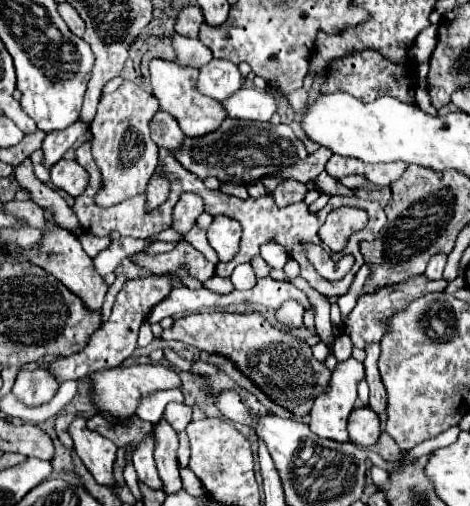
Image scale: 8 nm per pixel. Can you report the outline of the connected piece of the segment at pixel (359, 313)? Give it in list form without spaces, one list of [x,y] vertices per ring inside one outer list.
[[[422,273],[422,275],[410,277],[408,281],[404,281],[404,283],[400,283],[400,285],[384,285],[384,287],[380,287],[376,293],[364,293],[364,295],[358,297],[356,307],[354,307],[354,309],[350,311],[350,315],[346,317],[346,321],[344,321],[344,331],[350,335],[354,347],[364,349],[364,345],[378,343],[378,341],[382,339],[382,335],[384,335],[384,329],[376,323],[376,321],[380,321],[380,317],[386,319],[386,317],[388,317],[390,313],[394,313],[396,309],[402,309],[408,301],[414,301],[414,299],[418,299],[418,297],[430,293],[430,291],[444,291],[446,285],[448,285],[448,281],[444,281],[444,279],[440,279],[440,281],[428,281],[428,277],[424,277],[424,273]]]

